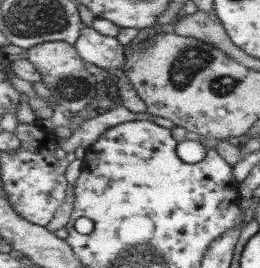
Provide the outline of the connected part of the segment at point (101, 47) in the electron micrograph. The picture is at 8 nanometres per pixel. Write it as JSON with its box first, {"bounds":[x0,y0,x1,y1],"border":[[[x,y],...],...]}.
{"bounds":[75,23,126,69],"border":[[[83,23],[81,37],[75,47],[84,61],[88,61],[101,69],[123,69],[126,64],[126,47],[115,37],[101,35],[94,26],[87,27]]]}

